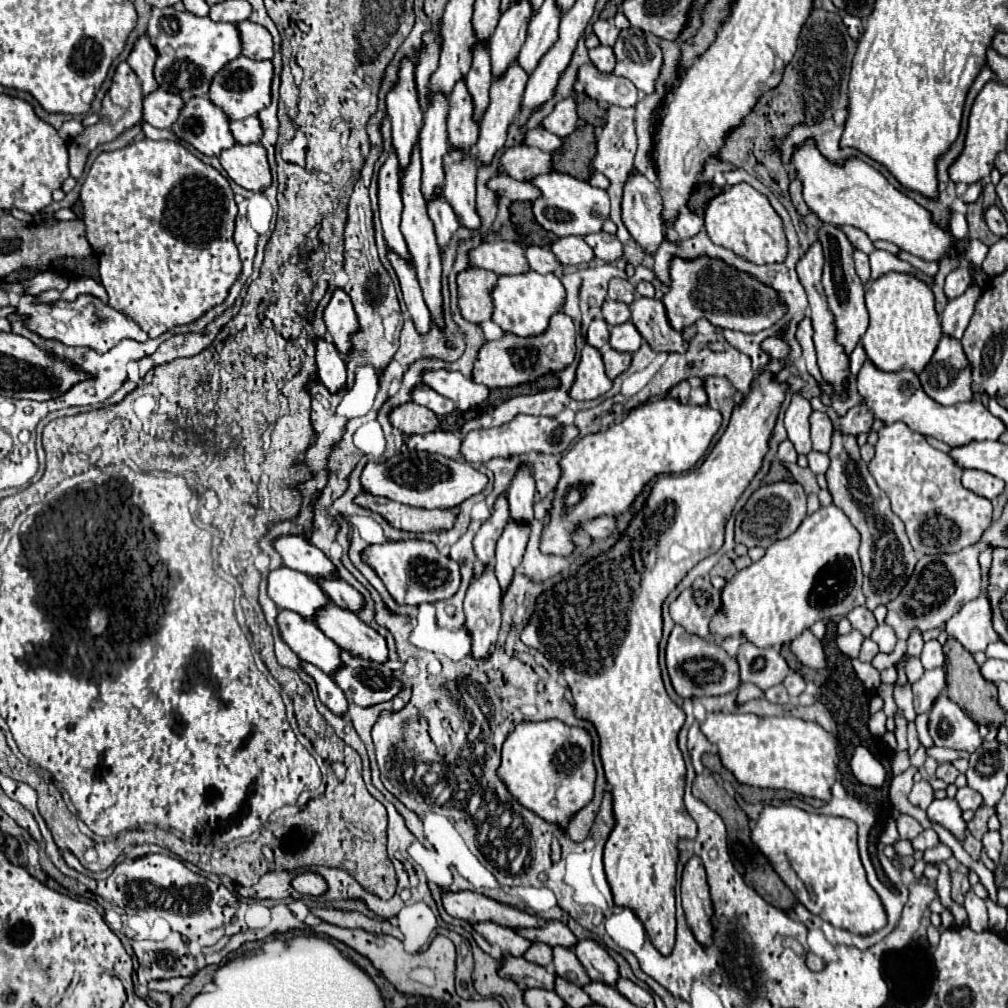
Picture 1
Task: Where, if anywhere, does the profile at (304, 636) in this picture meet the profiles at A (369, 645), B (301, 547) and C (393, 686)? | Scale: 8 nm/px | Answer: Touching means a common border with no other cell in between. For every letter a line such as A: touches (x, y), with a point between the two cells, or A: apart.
A: touches (327, 636)
B: apart
C: touches (343, 664)

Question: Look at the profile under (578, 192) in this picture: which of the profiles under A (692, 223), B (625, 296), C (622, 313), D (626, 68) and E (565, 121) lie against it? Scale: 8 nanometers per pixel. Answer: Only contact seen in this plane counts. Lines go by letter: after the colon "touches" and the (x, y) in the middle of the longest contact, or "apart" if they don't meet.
A: apart
B: apart
C: apart
D: apart
E: apart

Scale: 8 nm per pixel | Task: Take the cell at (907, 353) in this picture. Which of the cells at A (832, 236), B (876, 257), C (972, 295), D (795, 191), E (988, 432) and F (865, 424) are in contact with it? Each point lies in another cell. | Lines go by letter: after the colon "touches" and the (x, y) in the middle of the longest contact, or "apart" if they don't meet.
A: touches (868, 316)
B: touches (905, 273)
C: touches (941, 325)
D: apart
E: touches (890, 372)
F: apart

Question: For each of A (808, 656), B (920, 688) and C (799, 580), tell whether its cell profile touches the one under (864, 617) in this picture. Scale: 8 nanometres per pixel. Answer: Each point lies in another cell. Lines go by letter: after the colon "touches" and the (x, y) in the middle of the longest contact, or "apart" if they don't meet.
A: apart
B: apart
C: touches (853, 608)

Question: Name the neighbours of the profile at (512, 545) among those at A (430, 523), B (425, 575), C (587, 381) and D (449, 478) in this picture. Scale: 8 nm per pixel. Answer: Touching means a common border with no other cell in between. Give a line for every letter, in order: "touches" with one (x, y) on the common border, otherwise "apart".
A: apart
B: apart
C: apart
D: apart

